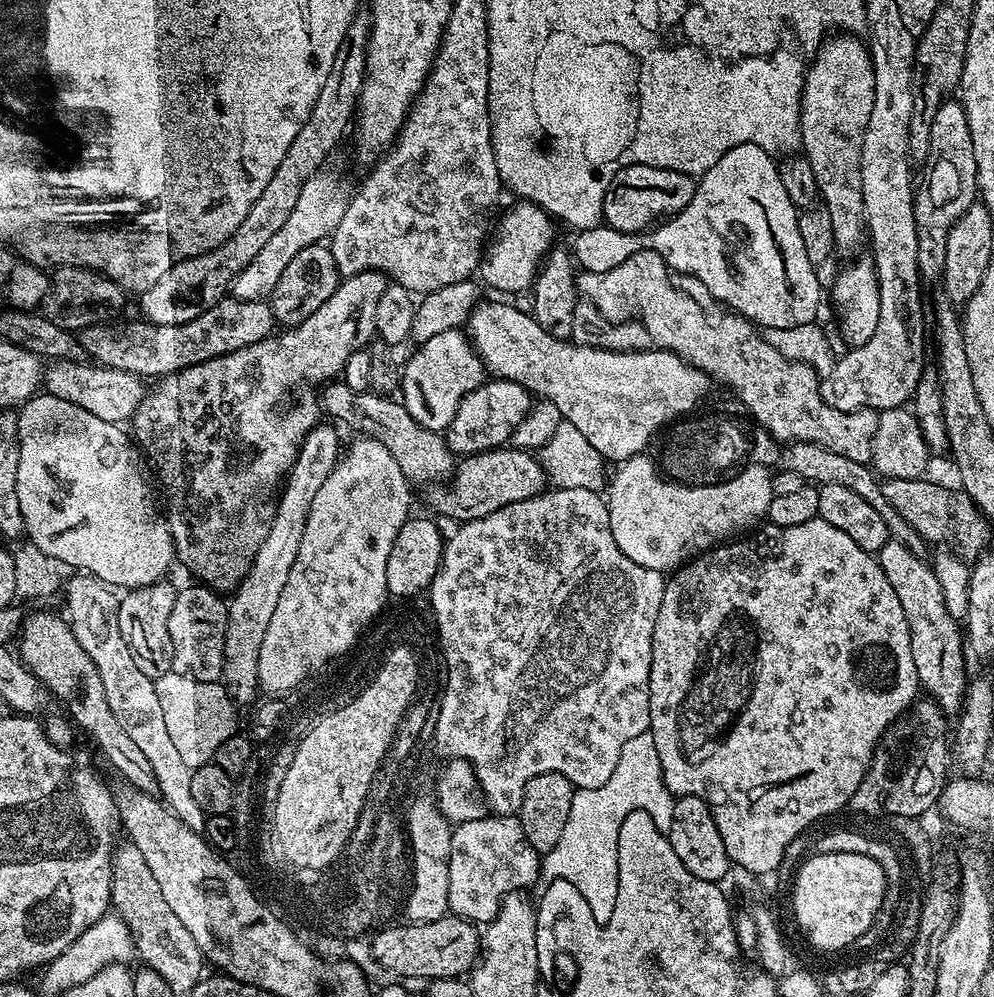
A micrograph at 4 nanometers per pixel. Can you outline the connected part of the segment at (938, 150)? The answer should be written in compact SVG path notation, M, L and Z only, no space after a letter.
M949 98L934 114L934 126L930 126L930 150L926 161L928 189L917 191L914 199L916 229L918 230L918 270L925 281L939 281L946 266L946 240L950 230L966 210L978 200L976 163L974 162L974 138L970 138L970 126L966 110L959 99Z

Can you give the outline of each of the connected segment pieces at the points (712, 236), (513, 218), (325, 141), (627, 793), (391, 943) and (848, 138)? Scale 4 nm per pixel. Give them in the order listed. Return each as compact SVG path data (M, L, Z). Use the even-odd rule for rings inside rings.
M743 144L726 150L726 154L722 154L722 158L718 158L718 162L714 166L710 166L710 170L699 177L694 198L690 198L690 202L681 212L665 219L661 223L664 225L653 234L652 241L650 241L651 247L668 263L669 269L673 273L685 272L688 276L696 275L700 279L701 286L714 299L721 300L728 307L725 309L731 310L735 315L743 316L745 320L752 321L761 329L790 328L815 321L817 319L816 311L820 308L820 292L822 292L822 286L816 277L816 268L807 257L802 235L799 233L798 209L792 204L789 195L786 194L777 161L772 160L775 160L773 153L767 152L765 148L760 148L756 144Z
M520 200L510 207L495 225L487 249L481 255L479 275L492 288L500 292L519 294L535 283L543 259L555 243L553 217L539 204Z
M367 11L357 12L350 22L346 34L342 38L342 46L334 58L334 66L330 66L330 74L326 74L326 86L318 90L318 98L312 104L306 122L302 122L302 130L294 134L294 142L290 142L290 150L278 162L278 170L274 170L274 178L266 182L266 190L258 194L258 202L250 206L250 214L242 218L238 230L226 238L218 247L208 252L198 252L177 259L146 291L139 293L139 314L145 321L158 326L177 326L178 323L190 322L206 310L210 310L217 302L229 295L234 278L254 262L255 256L266 246L272 235L282 226L286 226L286 218L290 218L298 194L302 194L302 186L314 178L314 174L325 167L328 155L339 144L344 131L349 131L360 101L360 90L364 85L364 66L368 53L368 35L372 29L372 18Z
M651 732L637 734L635 738L630 738L630 742L626 742L626 746L622 746L622 755L618 757L618 766L614 766L614 774L610 774L610 782L597 788L575 789L562 836L552 849L543 853L543 875L553 880L570 882L570 886L574 886L574 890L586 898L586 906L590 906L592 917L600 924L606 923L610 914L614 914L614 902L618 898L618 838L626 814L634 810L646 810L646 814L654 818L654 826L658 826L660 832L667 833L672 821L673 803L674 797L662 778L662 766L658 762L658 750Z
M446 914L434 922L401 922L379 931L370 943L370 954L392 974L425 980L457 979L475 967L479 959L480 937L479 927L473 921Z
M832 34L816 50L804 73L804 89L800 95L800 148L814 172L819 199L828 208L833 222L835 247L852 248L866 236L864 203L862 202L862 138L870 110L874 110L874 70L869 45L856 34Z

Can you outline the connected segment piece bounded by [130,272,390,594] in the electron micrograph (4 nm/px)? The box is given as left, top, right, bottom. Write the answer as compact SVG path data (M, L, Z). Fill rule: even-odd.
M359 272L341 279L339 286L334 290L334 294L330 294L330 298L326 298L326 302L322 302L322 306L318 306L318 310L314 310L314 314L310 314L310 318L306 318L306 322L295 324L292 328L284 328L281 331L281 336L273 334L268 339L254 342L253 345L248 345L244 349L234 350L232 353L210 358L209 361L198 362L196 365L184 368L180 372L159 377L153 383L156 385L153 388L151 385L150 391L138 406L138 410L132 415L130 421L131 439L139 445L142 452L142 447L144 447L145 454L152 459L152 464L156 467L156 476L160 479L160 488L164 491L164 504L168 507L166 519L169 533L172 535L175 559L179 563L181 560L200 579L197 581L201 585L207 586L217 593L225 594L224 592L226 592L228 594L235 590L246 578L247 572L255 560L255 555L258 554L260 544L267 538L269 521L273 517L273 505L264 503L267 502L268 495L272 491L274 491L273 493L277 491L282 478L288 475L288 471L299 453L300 444L306 438L308 432L321 423L320 400L316 397L316 387L319 384L326 383L325 385L327 385L329 382L335 381L343 373L346 360L350 358L350 354L361 351L376 336L374 313L378 307L378 298L382 298L382 290L386 290L389 283L388 277L382 272ZM200 508L208 509L200 516Z

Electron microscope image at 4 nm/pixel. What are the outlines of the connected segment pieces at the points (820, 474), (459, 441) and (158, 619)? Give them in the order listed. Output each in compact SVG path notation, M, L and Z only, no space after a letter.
M793 441L789 443L782 454L781 467L785 471L798 474L806 482L817 485L836 485L845 486L856 494L866 499L870 506L874 506L882 519L886 523L888 535L891 539L902 542L908 549L913 550L914 554L924 556L928 550L927 543L921 535L902 516L894 506L890 505L886 496L881 490L881 481L877 478L875 471L868 465L856 462L852 458L843 457L842 454L835 454L834 451L826 450L821 444L802 443Z
M489 379L474 389L458 406L458 414L446 430L448 449L457 457L473 456L491 448L507 445L516 435L516 428L534 405L533 393L513 380Z
M161 582L125 591L120 596L118 606L118 630L122 630L122 638L126 638L126 646L130 646L130 654L138 670L142 670L142 674L153 681L173 671L174 642L170 642L170 610L174 610L178 588L168 583Z

